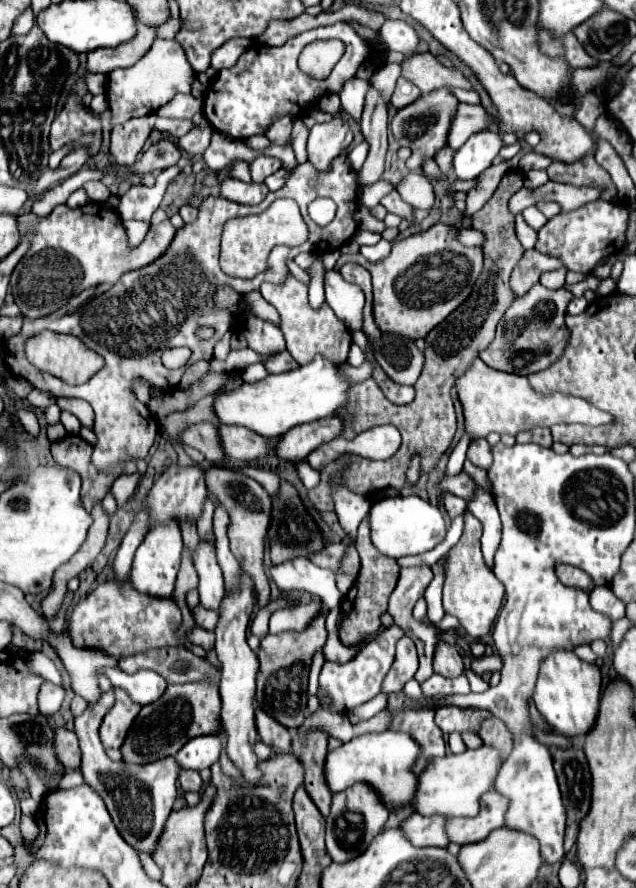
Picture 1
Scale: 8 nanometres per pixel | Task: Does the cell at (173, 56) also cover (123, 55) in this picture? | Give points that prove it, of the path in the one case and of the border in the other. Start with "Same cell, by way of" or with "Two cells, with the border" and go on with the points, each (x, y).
Two cells, with the border (107, 75), (112, 70), (127, 68), (135, 64), (144, 54), (148, 53), (154, 40), (157, 39)

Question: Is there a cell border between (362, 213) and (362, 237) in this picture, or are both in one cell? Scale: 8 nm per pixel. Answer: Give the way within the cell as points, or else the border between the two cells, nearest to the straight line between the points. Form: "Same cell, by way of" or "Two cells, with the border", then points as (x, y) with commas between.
Two cells, with the border (359, 229), (377, 232), (378, 234), (382, 235)

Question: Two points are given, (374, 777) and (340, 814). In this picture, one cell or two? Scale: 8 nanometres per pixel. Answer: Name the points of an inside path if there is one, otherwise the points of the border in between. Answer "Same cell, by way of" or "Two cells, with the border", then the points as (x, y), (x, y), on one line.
Two cells, with the border (333, 793), (340, 793), (357, 783), (364, 783), (369, 786), (369, 789), (373, 790), (378, 800), (381, 801), (385, 809), (388, 809), (391, 814)

